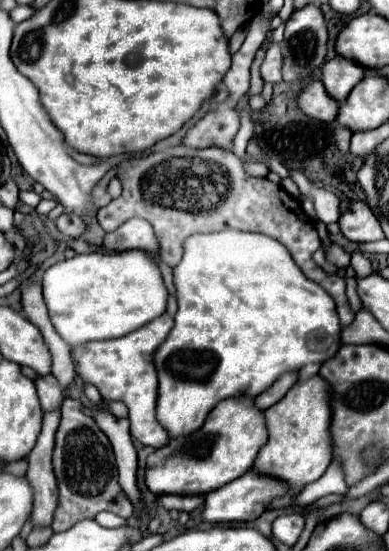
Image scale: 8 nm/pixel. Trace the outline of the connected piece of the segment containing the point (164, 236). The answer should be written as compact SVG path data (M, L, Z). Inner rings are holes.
M168 147L148 155L146 159L136 159L134 165L124 163L118 179L124 187L122 195L98 211L98 223L106 233L118 229L130 217L146 219L154 227L160 257L170 267L182 259L182 243L194 233L214 233L234 227L274 237L286 245L302 273L332 295L340 315L340 325L348 327L354 321L354 313L346 299L346 281L340 281L336 273L324 271L322 275L322 267L312 259L312 253L322 245L322 241L314 221L302 211L300 201L266 177L248 175L244 163L232 151L220 147Z

